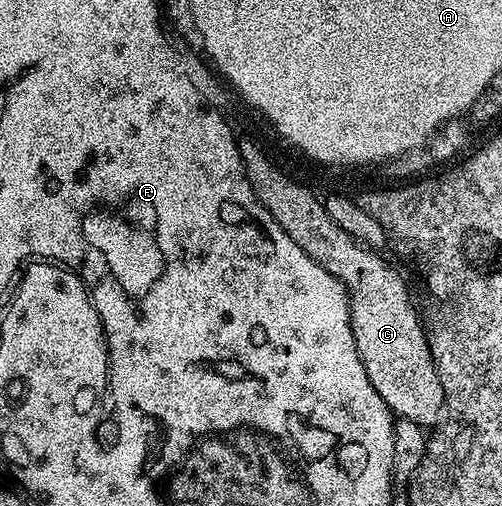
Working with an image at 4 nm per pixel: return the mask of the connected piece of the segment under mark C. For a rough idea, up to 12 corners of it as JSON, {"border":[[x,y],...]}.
{"border":[[320,211],[292,243],[346,288],[368,383],[430,427],[444,387],[406,281]]}

